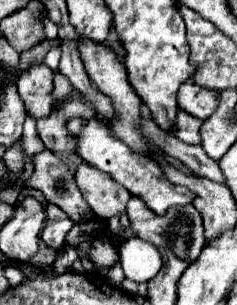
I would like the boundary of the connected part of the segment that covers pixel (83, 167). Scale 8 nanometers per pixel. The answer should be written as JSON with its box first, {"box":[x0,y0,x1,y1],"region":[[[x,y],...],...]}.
{"box":[75,162,131,218],"region":[[[81,162],[75,178],[85,200],[89,202],[89,206],[99,218],[113,218],[125,214],[127,200],[131,198],[131,194],[127,192],[127,188],[117,184],[111,176]]]}

